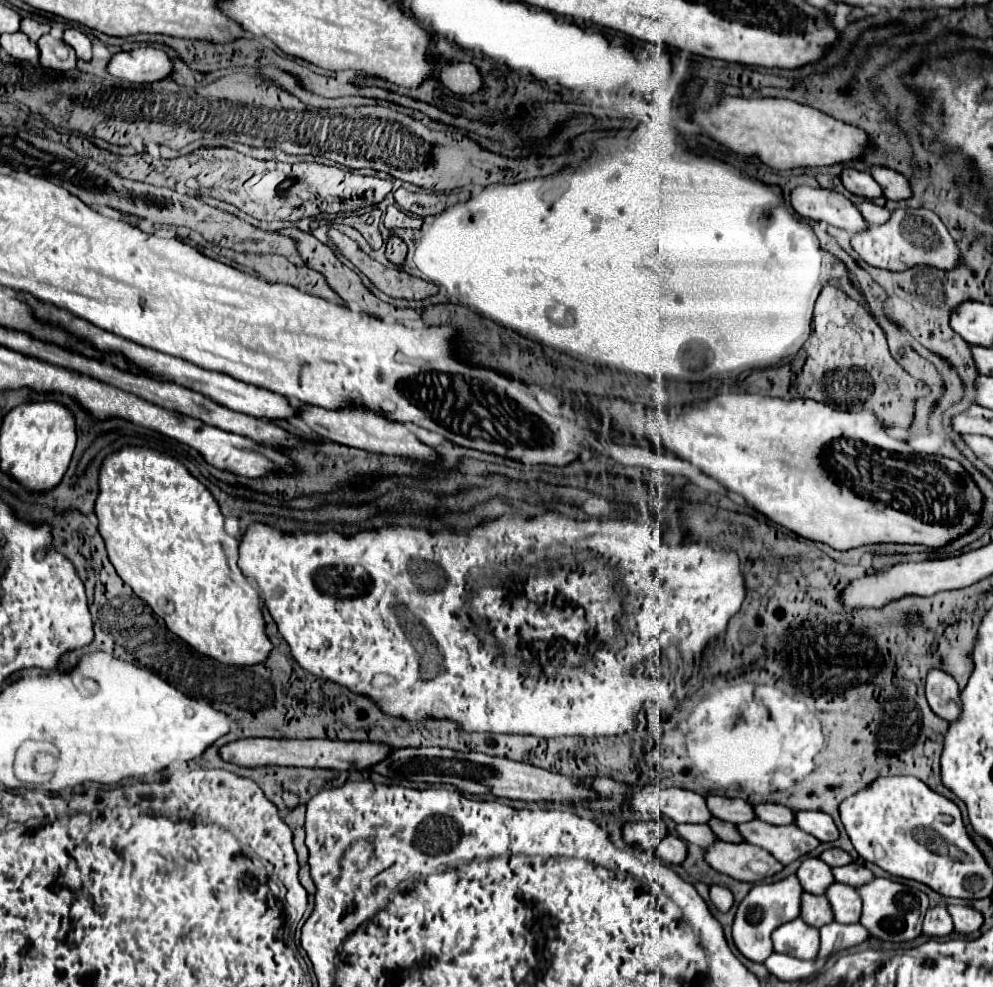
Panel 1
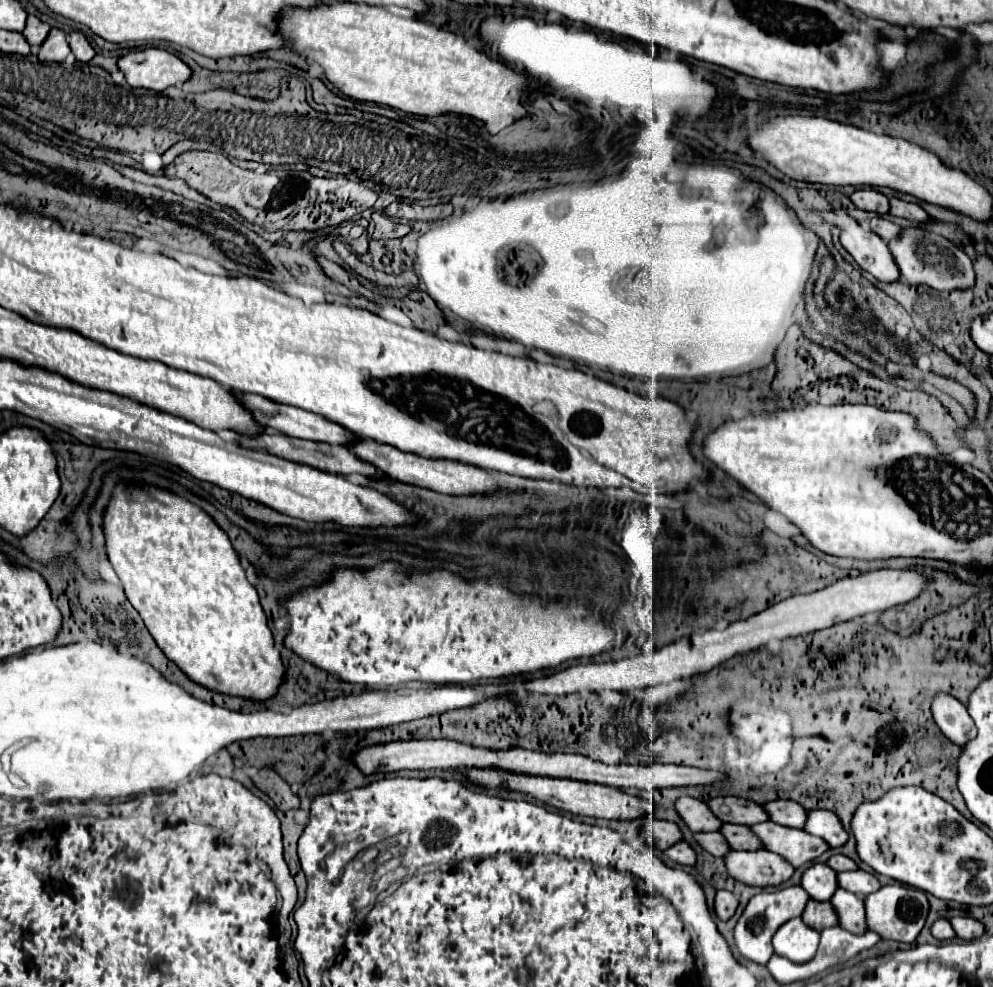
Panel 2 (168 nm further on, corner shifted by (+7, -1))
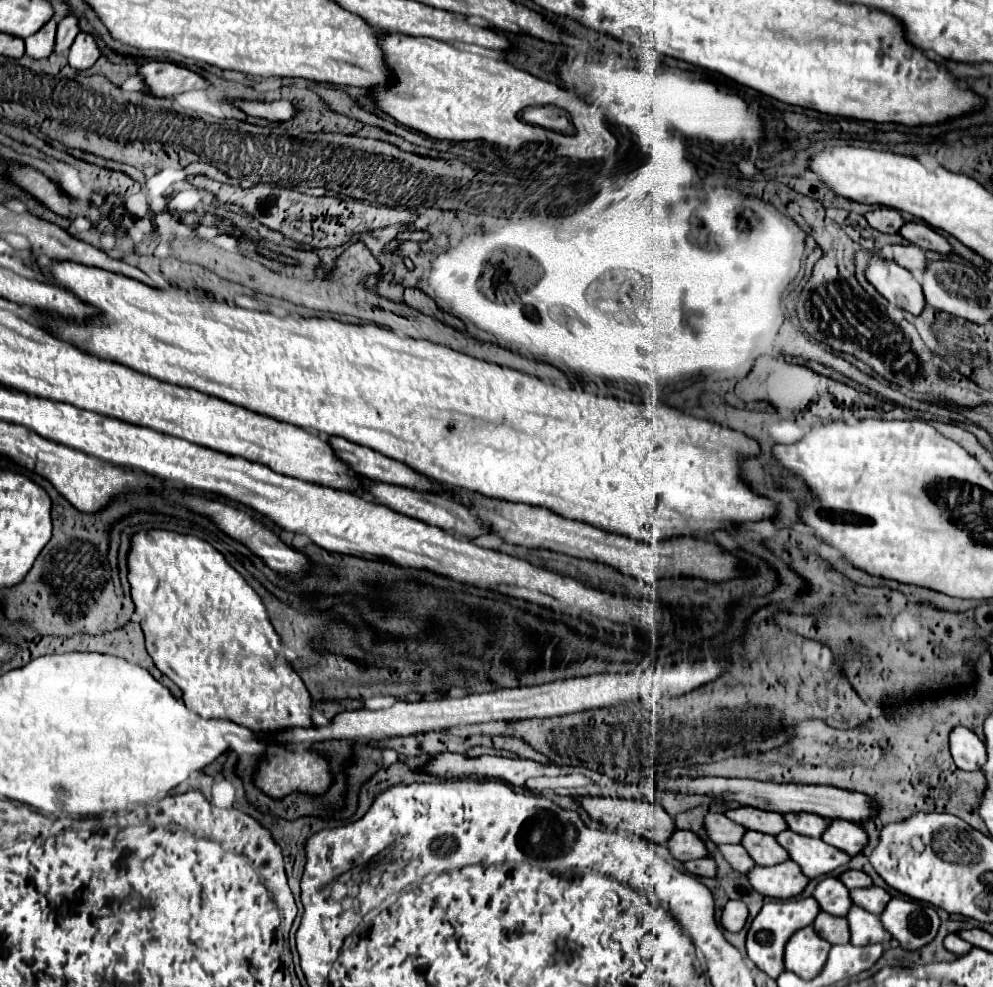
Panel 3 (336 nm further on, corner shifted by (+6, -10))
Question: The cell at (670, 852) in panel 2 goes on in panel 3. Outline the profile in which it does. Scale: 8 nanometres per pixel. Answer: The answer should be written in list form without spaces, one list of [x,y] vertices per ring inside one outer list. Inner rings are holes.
[[[696,859],[688,861],[686,869],[698,877],[716,877],[716,861],[714,859]]]

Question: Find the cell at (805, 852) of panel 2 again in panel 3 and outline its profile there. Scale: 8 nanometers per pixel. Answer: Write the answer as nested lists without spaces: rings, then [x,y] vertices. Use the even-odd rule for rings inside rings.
[[[782,831],[776,835],[776,839],[790,853],[790,859],[796,861],[802,873],[810,879],[828,875],[852,859],[848,853],[824,843],[822,839],[796,835],[794,831]]]

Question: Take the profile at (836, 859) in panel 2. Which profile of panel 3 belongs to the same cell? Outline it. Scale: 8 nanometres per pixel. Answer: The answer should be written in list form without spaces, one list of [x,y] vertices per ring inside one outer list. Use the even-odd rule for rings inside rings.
[[[846,871],[840,875],[840,881],[848,887],[848,889],[856,889],[856,887],[870,887],[872,879],[864,873],[864,871]]]

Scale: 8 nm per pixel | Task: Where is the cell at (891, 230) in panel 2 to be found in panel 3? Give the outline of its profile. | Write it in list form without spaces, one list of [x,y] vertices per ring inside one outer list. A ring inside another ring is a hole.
[[[896,245],[896,247],[892,247],[892,251],[894,251],[896,263],[900,267],[904,267],[904,269],[908,269],[912,273],[916,273],[916,271],[922,273],[924,271],[926,255],[924,255],[924,251],[920,247],[916,247],[916,245],[906,245],[906,247]]]

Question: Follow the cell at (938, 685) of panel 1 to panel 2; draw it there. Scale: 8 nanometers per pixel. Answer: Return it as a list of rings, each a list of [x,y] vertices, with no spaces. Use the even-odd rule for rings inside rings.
[[[943,692],[935,694],[931,702],[931,714],[935,724],[941,728],[941,732],[959,746],[963,746],[967,740],[975,738],[977,734],[975,724],[967,714],[967,708],[951,694],[943,694]]]

